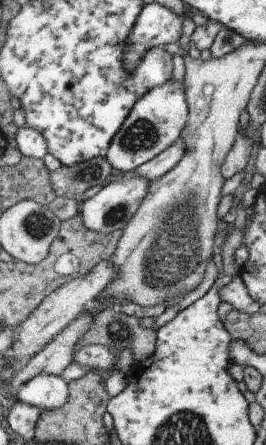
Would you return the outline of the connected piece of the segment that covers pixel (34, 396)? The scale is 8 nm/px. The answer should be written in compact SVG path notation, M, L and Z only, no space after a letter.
M39 374L33 380L29 380L17 399L41 408L42 412L47 410L57 410L61 406L67 404L70 397L70 382L67 382L64 377Z

